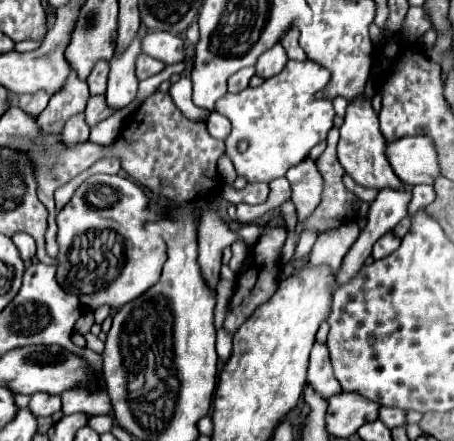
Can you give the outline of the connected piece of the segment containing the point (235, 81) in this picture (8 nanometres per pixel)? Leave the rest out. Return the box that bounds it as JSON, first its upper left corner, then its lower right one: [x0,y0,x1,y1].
[228,67,254,93]

